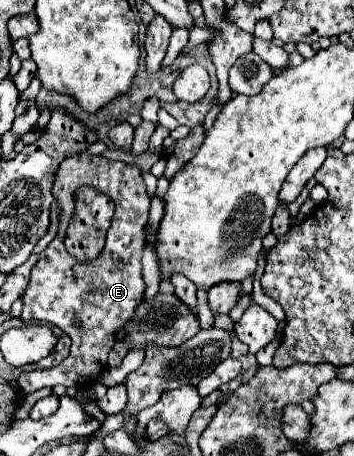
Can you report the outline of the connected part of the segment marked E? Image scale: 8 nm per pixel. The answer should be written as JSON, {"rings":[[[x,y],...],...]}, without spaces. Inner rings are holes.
{"rings":[[[79,153],[73,155],[69,159],[65,159],[57,171],[55,177],[55,185],[53,185],[53,195],[59,199],[61,205],[61,223],[59,223],[59,233],[57,237],[47,245],[47,249],[39,255],[39,261],[35,263],[33,271],[31,271],[31,283],[23,293],[23,313],[21,317],[29,317],[30,320],[46,321],[47,323],[55,323],[59,325],[69,337],[71,337],[71,355],[57,366],[49,369],[37,369],[19,375],[17,385],[21,389],[23,395],[29,395],[41,387],[55,387],[55,385],[65,385],[65,387],[77,387],[77,389],[85,389],[89,385],[95,383],[95,379],[107,369],[107,355],[111,351],[111,347],[115,345],[115,331],[125,325],[127,319],[131,319],[135,315],[137,305],[143,301],[143,291],[145,291],[145,283],[141,277],[141,255],[145,249],[145,225],[147,225],[147,215],[149,215],[149,203],[151,199],[145,193],[145,183],[143,183],[143,175],[137,167],[125,165],[121,161],[107,161],[101,155],[89,155]],[[83,185],[91,185],[97,191],[107,193],[113,203],[115,203],[115,215],[111,221],[111,227],[107,231],[107,241],[105,247],[101,251],[101,255],[91,261],[91,263],[79,263],[75,261],[65,245],[65,231],[75,215],[75,193],[79,187]]]}

